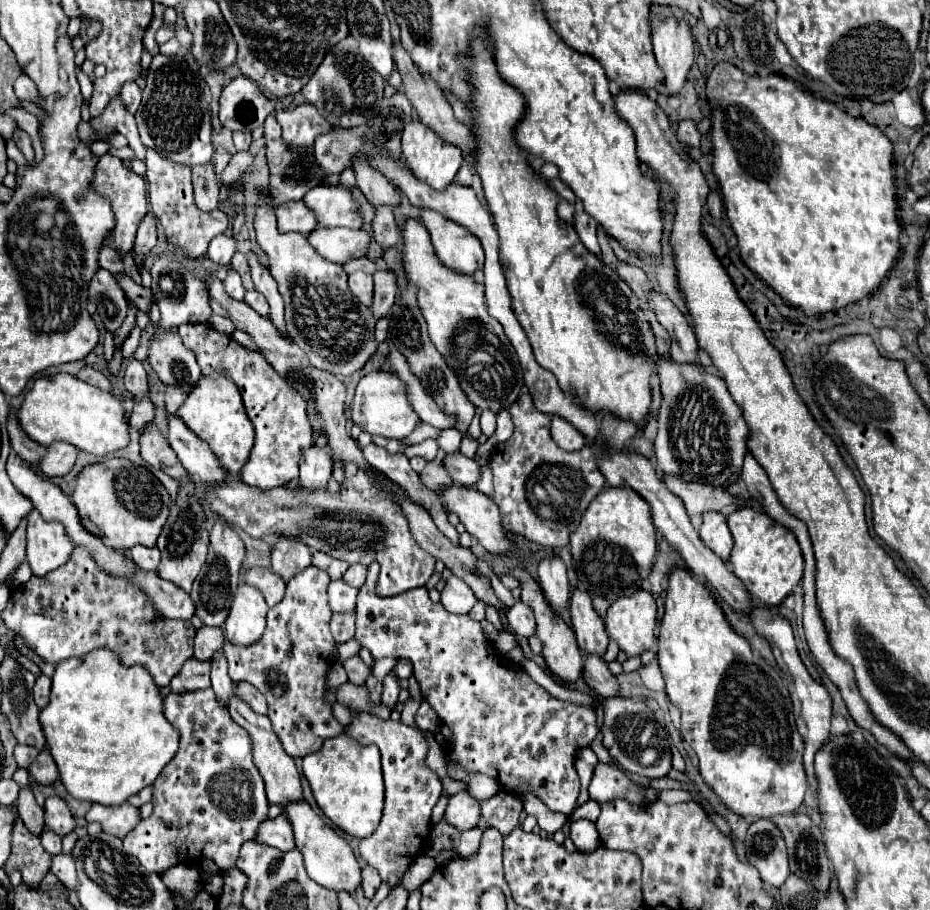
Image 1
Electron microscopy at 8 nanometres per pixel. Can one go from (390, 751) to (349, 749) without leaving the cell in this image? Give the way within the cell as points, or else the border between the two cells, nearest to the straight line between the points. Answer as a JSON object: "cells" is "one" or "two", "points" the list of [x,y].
{"cells":"two","points":[[342,733],[342,735],[355,739],[360,745],[375,745],[380,750],[382,775],[384,778],[384,808],[381,823],[375,830]]}

